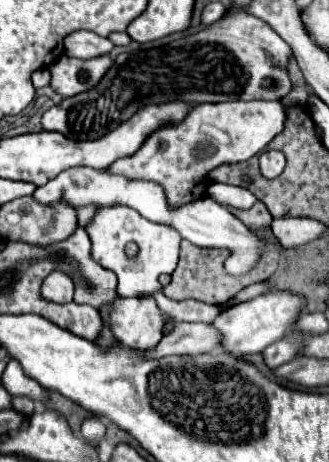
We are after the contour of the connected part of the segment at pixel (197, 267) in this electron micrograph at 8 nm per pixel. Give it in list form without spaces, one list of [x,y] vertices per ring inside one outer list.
[[[184,240],[182,250],[180,250],[178,268],[172,274],[172,282],[164,288],[164,294],[172,300],[194,298],[194,300],[200,300],[206,304],[224,304],[234,294],[238,294],[242,288],[256,284],[256,282],[262,282],[262,280],[268,280],[276,272],[280,252],[276,248],[266,250],[266,254],[262,254],[262,258],[254,266],[254,270],[250,270],[250,274],[246,274],[246,276],[232,276],[224,270],[224,260],[228,256],[230,256],[228,250],[206,250],[206,248],[198,248],[198,246]]]

